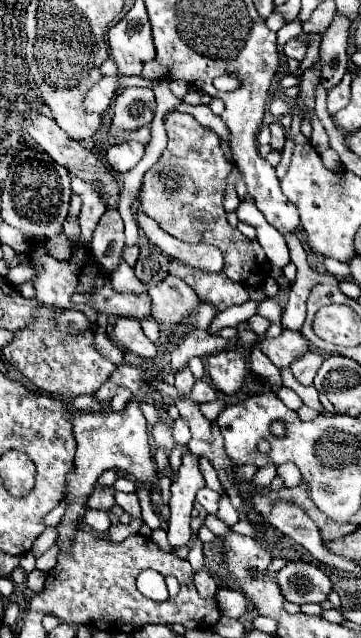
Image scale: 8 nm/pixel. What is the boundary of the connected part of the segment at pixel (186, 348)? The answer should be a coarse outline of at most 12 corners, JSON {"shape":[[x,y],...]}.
{"shape":[[207,331],[181,333],[171,369],[181,371],[191,357],[209,357],[231,347],[229,339]]}

